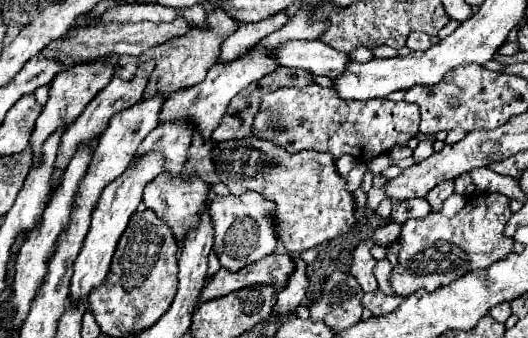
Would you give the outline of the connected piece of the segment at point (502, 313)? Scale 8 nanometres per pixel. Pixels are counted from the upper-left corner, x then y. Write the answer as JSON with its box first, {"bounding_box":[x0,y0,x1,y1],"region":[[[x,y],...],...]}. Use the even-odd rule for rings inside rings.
{"bounding_box":[489,302,511,322],"region":[[[503,302],[503,304],[497,304],[489,310],[489,314],[497,320],[497,322],[505,322],[509,316],[511,316],[511,306],[509,302]]]}

